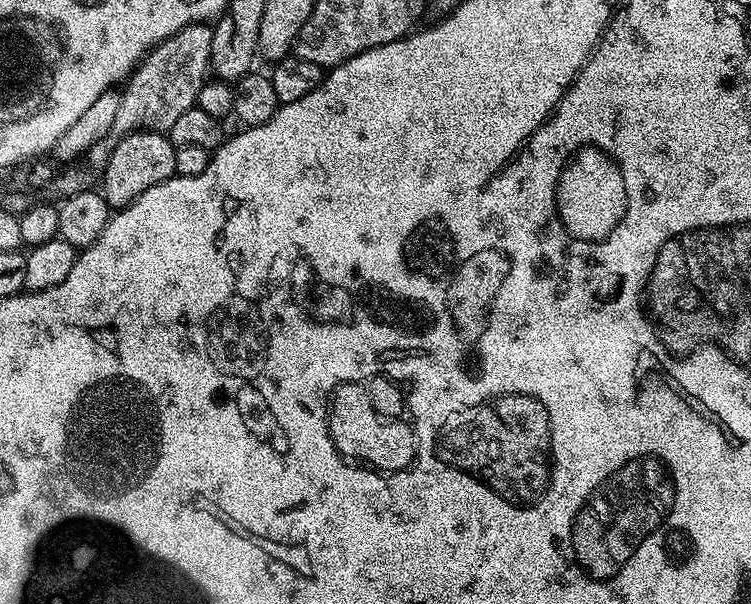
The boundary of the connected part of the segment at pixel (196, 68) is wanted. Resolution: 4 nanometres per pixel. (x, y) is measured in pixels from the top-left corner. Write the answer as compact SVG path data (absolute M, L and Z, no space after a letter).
M203 23L186 26L156 45L127 77L111 135L119 138L141 130L167 133L186 110L195 108L198 94L210 76L211 41L212 28Z

